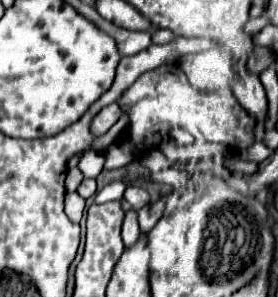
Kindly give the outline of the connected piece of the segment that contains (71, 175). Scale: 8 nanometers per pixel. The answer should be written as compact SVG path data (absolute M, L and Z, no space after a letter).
M77 167L69 169L65 180L66 192L67 193L76 192L82 180L83 180L83 174Z

